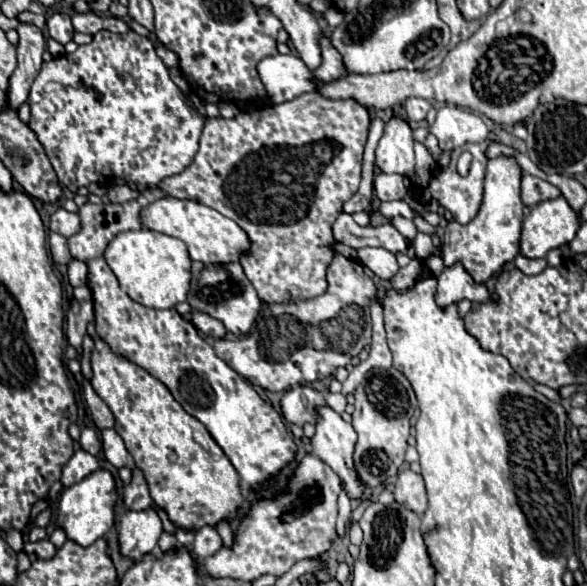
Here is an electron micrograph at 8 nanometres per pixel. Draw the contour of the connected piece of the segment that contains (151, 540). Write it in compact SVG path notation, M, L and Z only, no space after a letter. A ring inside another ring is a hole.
M150 507L146 511L126 511L118 525L120 553L132 561L150 553L162 533L162 521Z

